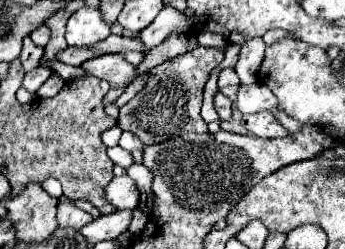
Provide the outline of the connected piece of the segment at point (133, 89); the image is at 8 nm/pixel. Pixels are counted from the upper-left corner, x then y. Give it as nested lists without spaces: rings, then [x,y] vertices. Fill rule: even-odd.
[[[145,72],[135,79],[125,90],[125,92],[115,100],[116,105],[121,108],[130,101],[146,84],[149,72]]]

